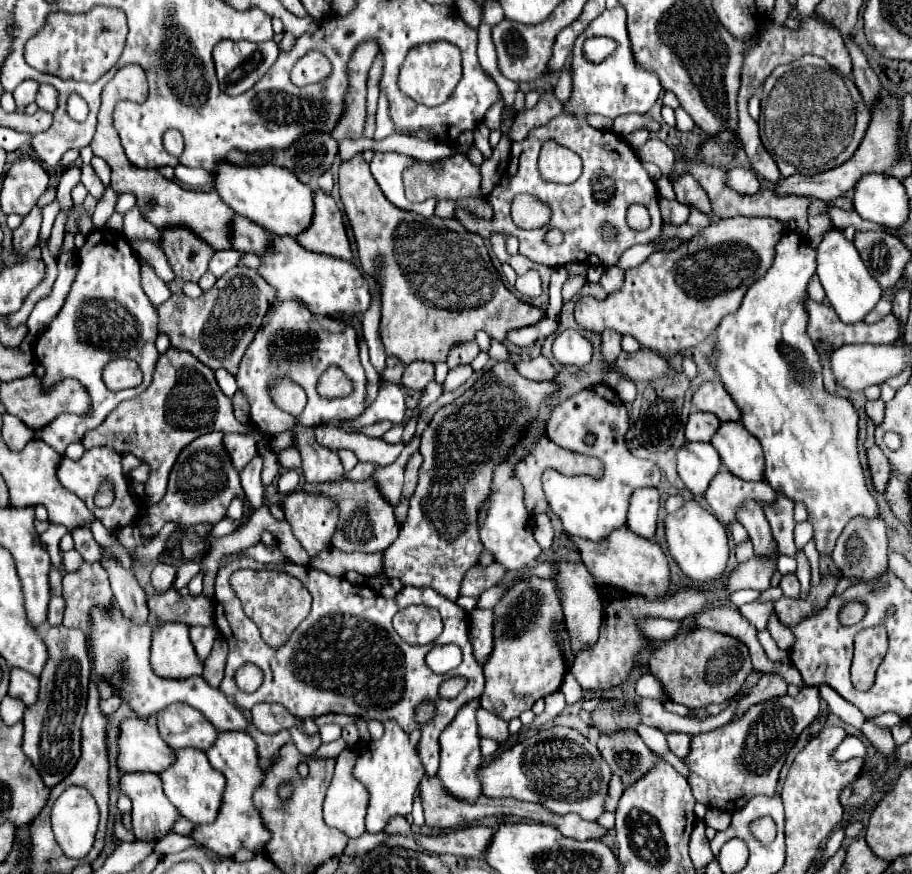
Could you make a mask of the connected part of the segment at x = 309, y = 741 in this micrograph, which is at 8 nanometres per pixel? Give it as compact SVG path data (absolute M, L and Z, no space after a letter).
M292 727L290 733L292 733L294 745L296 745L298 751L304 753L304 755L312 755L312 753L320 747L320 743L322 743L322 741L320 741L320 733L316 733L316 735L306 735L306 737L304 737L304 733L298 731L296 727Z

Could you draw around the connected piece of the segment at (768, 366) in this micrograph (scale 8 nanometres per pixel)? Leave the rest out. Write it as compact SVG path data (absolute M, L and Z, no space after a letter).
M794 231L784 233L780 245L776 245L776 259L768 273L748 289L740 309L724 317L714 337L712 367L720 373L724 387L740 407L744 427L764 449L766 481L792 503L804 503L808 523L814 527L814 545L820 555L830 555L846 523L858 515L864 519L878 517L878 503L866 487L858 455L858 413L846 397L824 391L820 355L806 333L806 297L808 283L816 275L816 251L802 238Z

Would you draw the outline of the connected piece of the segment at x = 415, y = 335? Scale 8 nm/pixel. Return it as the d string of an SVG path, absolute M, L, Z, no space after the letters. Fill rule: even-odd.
M360 155L340 165L338 187L340 187L340 199L344 205L344 211L356 235L362 269L376 271L382 285L380 337L384 341L386 355L396 355L402 361L402 369L400 365L394 369L388 367L384 371L384 379L400 385L402 371L408 363L446 361L450 349L458 343L474 341L476 331L486 331L494 339L504 341L508 331L534 325L544 317L544 313L538 307L522 303L504 287L500 273L498 271L494 273L494 265L486 251L484 239L478 233L468 231L456 219L440 219L436 215L430 219L412 211L398 209L384 197L384 193L380 193L380 187L376 185L368 163ZM376 257L384 259L380 267L374 265Z

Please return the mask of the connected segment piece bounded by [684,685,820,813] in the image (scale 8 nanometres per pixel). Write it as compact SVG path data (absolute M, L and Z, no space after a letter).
M802 687L796 697L778 697L764 705L754 705L740 721L726 723L710 733L692 735L692 753L684 759L690 767L688 783L698 803L718 807L728 813L740 811L752 797L776 793L778 775L786 755L798 735L816 719L820 695L816 687Z

